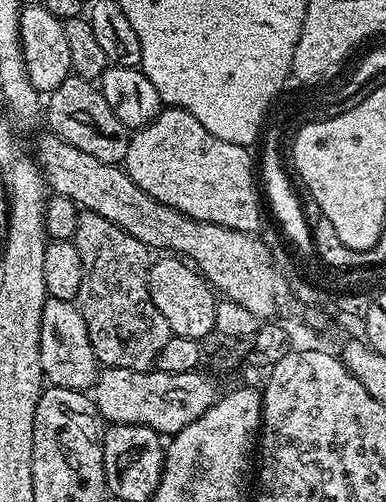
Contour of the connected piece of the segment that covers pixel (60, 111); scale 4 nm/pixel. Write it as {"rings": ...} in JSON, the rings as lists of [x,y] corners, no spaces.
{"rings":[[[69,76],[63,80],[45,101],[45,125],[55,136],[65,143],[77,147],[77,151],[85,151],[85,155],[93,155],[93,159],[101,159],[101,163],[119,165],[126,162],[129,131],[113,115],[113,107],[105,103],[105,95],[98,84],[86,81],[83,77]]]}

